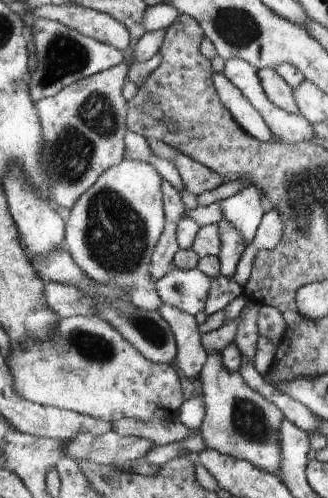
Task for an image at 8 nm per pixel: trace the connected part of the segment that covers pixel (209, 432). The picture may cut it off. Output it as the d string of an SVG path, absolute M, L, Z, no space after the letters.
M221 354L207 356L207 364L201 369L199 378L203 387L201 392L205 404L205 418L198 431L203 436L207 449L233 456L237 460L245 460L257 466L259 470L277 476L281 480L279 430L281 430L281 422L285 420L281 410L249 388L239 371L227 372L221 362Z

